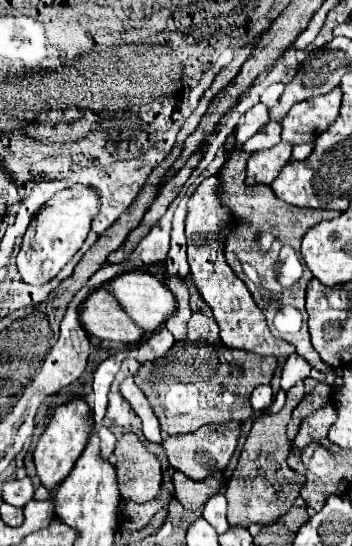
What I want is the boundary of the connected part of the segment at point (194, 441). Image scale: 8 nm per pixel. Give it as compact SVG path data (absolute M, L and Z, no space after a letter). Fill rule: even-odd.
M227 421L227 423L213 423L213 425L203 425L201 429L193 431L193 433L185 433L185 435L173 435L173 437L165 437L161 441L161 447L171 463L171 467L183 471L187 477L201 481L205 477L209 477L211 473L223 471L235 451L237 445L237 437L239 437L239 421Z

